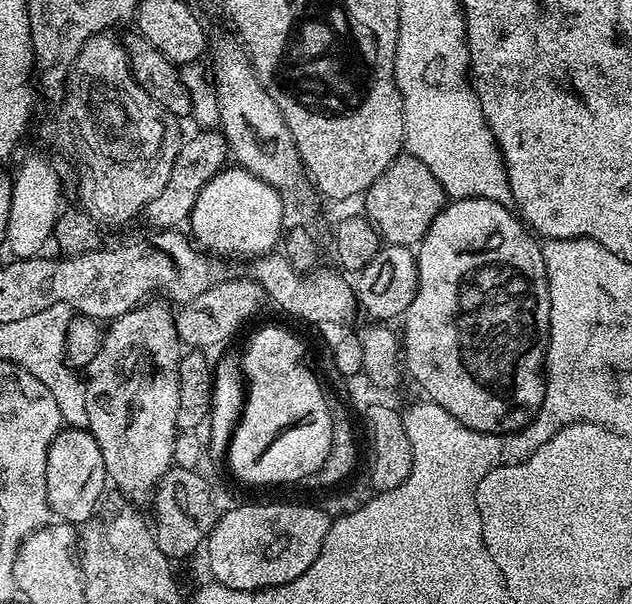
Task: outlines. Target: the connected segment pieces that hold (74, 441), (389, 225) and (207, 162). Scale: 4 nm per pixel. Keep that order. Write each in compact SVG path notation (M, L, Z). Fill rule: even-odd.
M65 427L50 442L46 458L46 498L51 515L57 521L79 526L96 513L96 506L105 495L106 473L102 450L87 428Z
M401 154L386 171L363 193L363 215L367 216L378 230L385 245L397 244L403 248L419 245L430 222L444 209L446 197L438 178L418 162L418 158Z
M200 130L197 133L197 136L192 136L189 140L187 137L181 143L178 158L174 158L174 170L170 170L170 178L162 194L158 194L158 198L154 198L144 207L143 219L148 219L152 230L176 230L187 225L202 186L206 186L206 182L210 182L210 178L217 176L221 168L229 163L228 140L223 131Z

